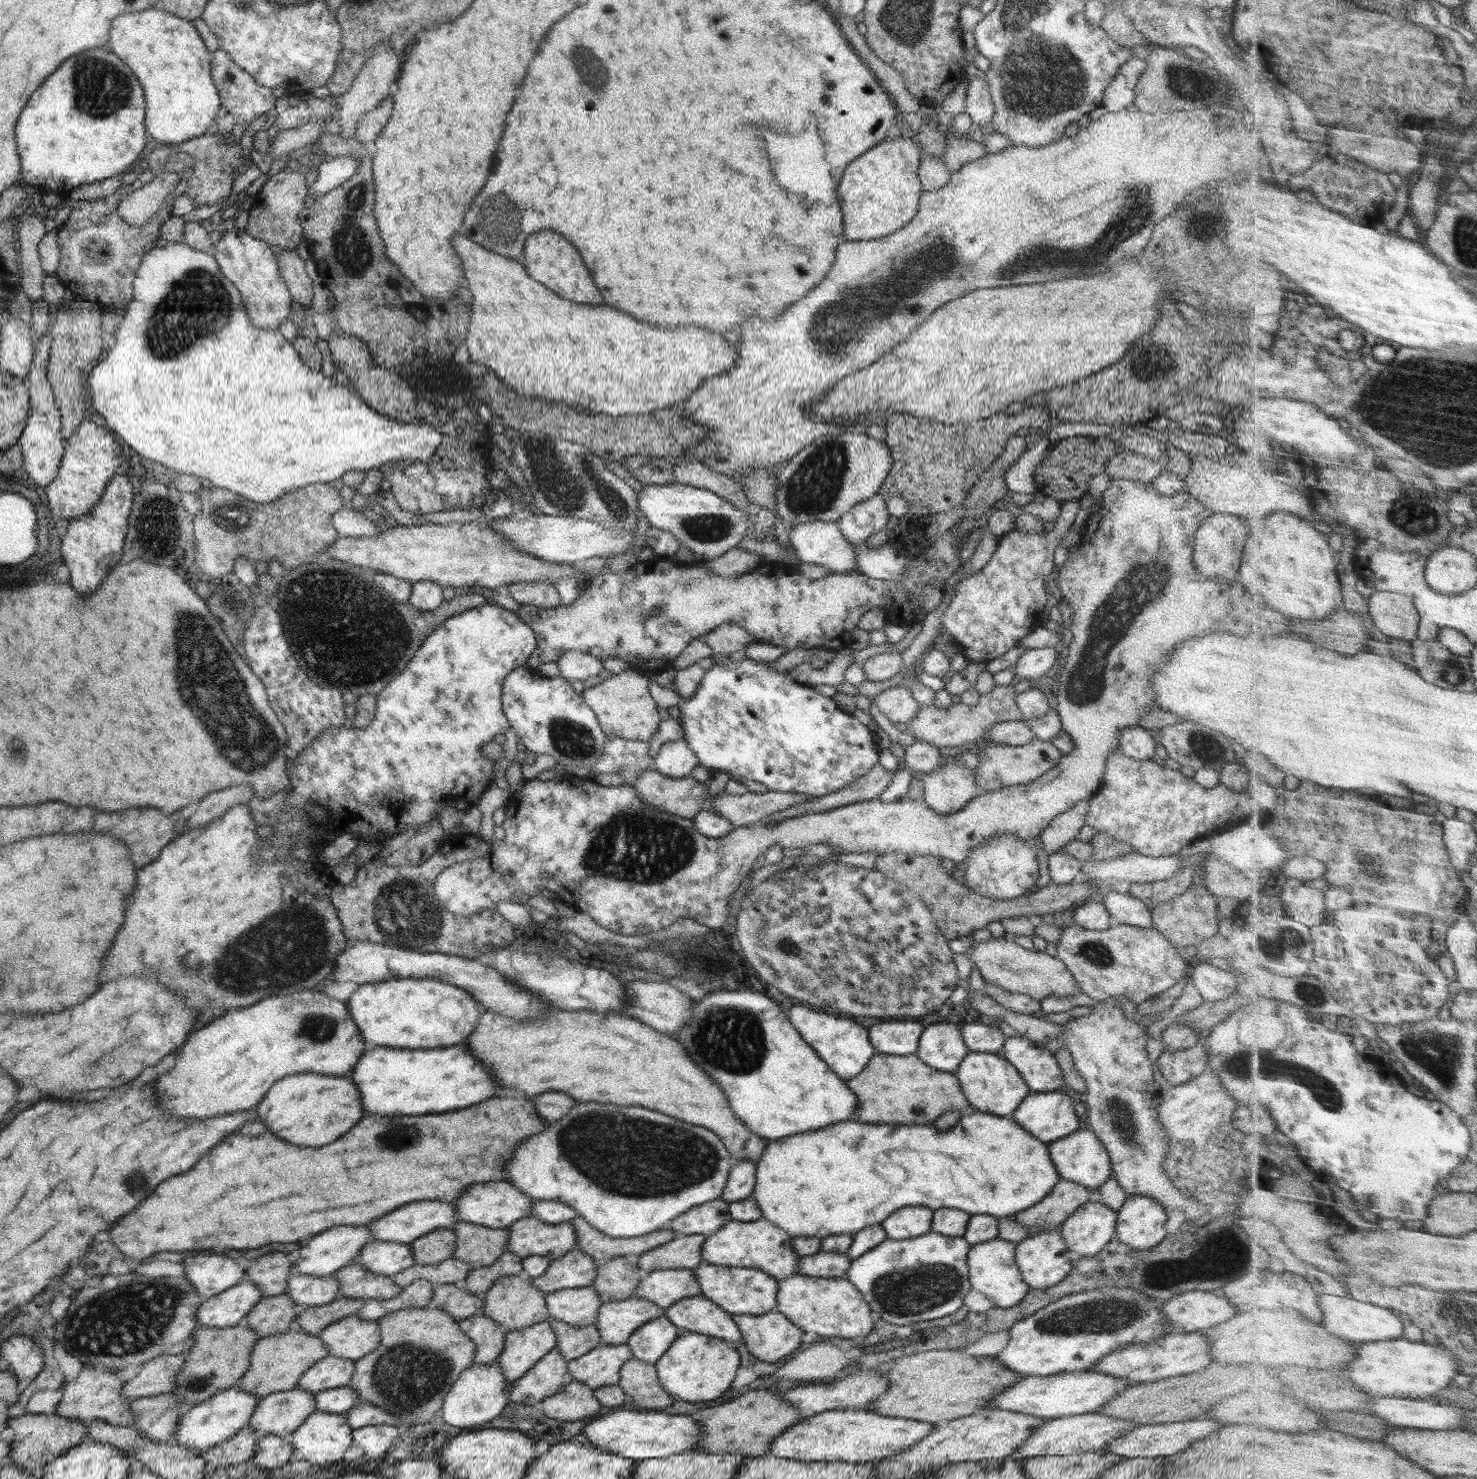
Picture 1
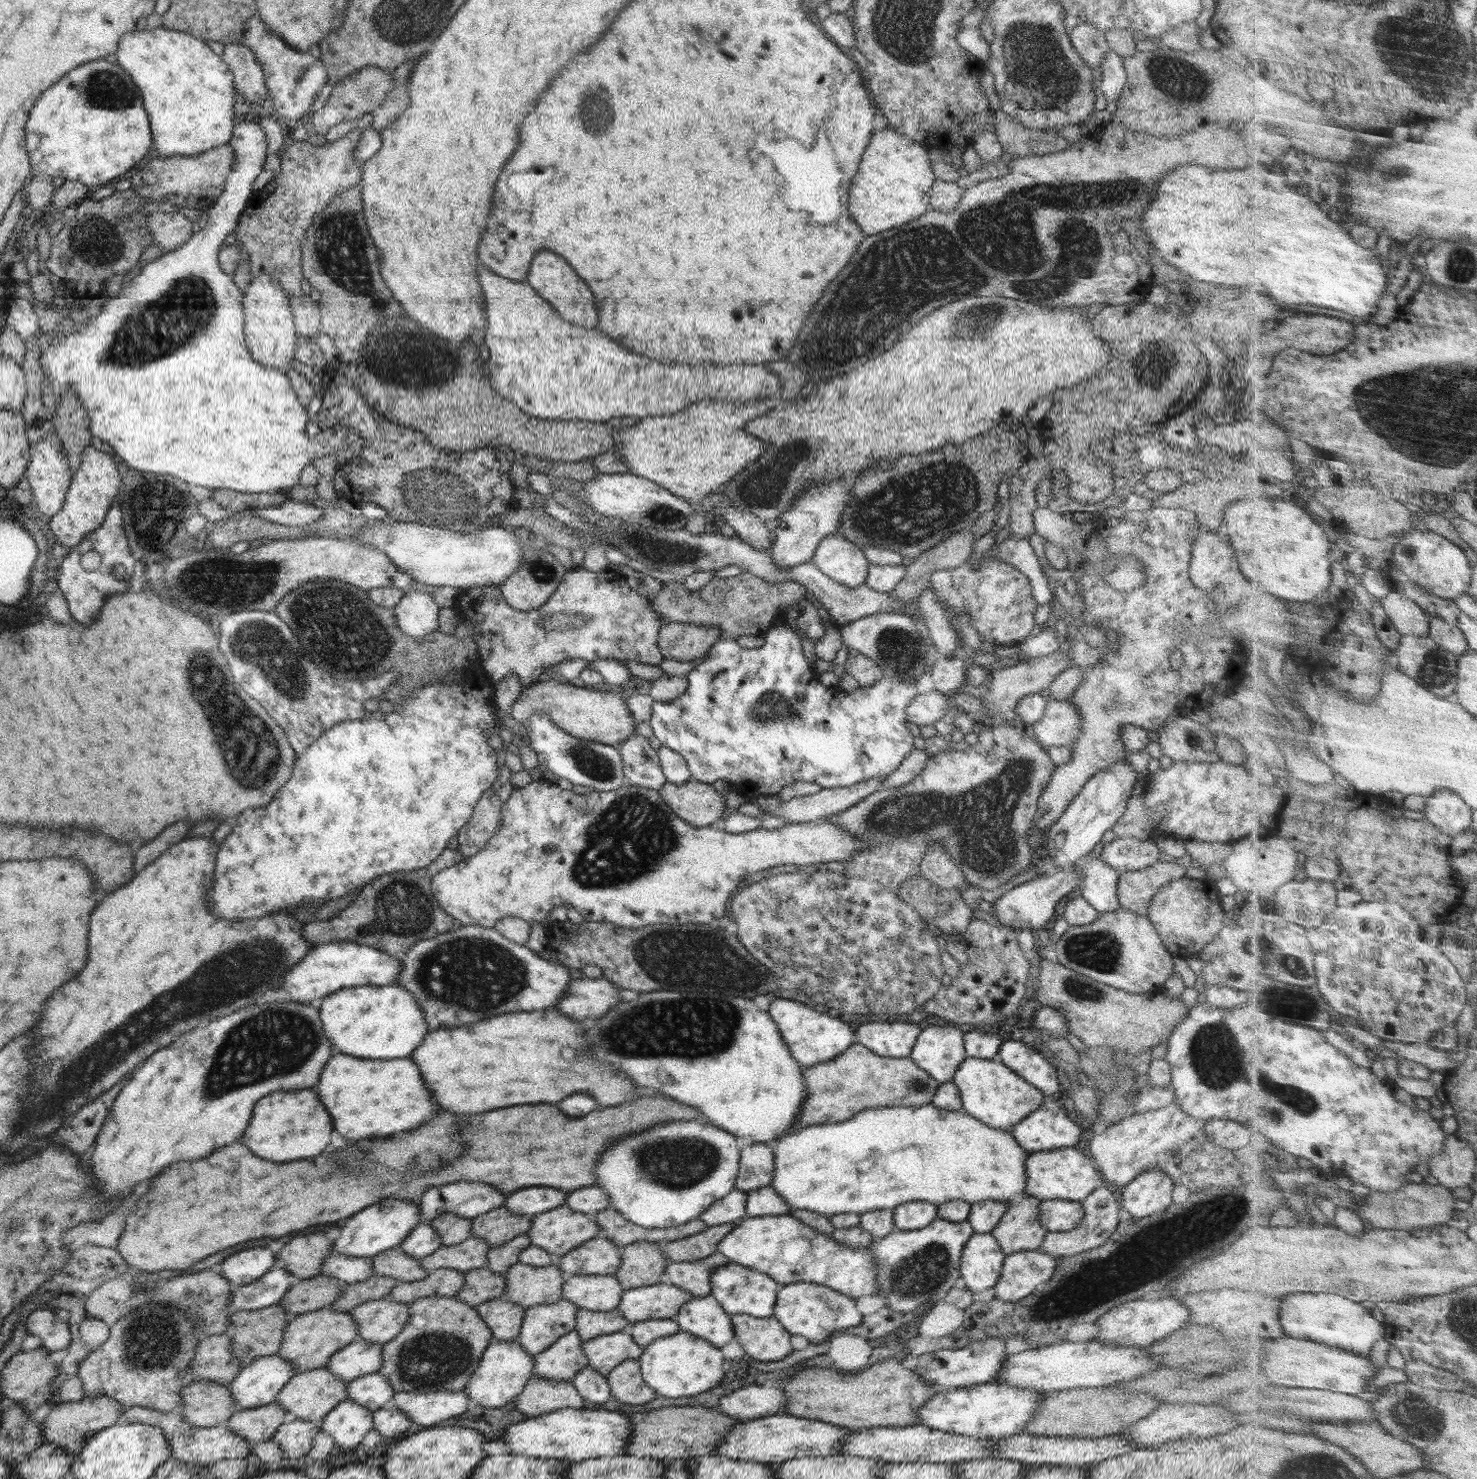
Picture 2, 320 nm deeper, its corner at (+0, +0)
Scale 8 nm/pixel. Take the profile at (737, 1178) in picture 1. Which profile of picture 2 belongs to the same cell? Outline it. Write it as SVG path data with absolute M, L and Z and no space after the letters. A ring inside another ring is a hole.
M744 1142L740 1149L739 1171L735 1188L748 1192L770 1185L774 1178L775 1169L772 1145Z

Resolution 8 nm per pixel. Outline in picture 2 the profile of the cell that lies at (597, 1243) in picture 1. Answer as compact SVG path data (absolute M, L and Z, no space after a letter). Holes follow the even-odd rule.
M612 1206L594 1214L593 1217L596 1224L599 1224L600 1228L606 1232L607 1239L619 1248L638 1241L662 1245L666 1242L698 1234L708 1227L705 1222L696 1218L680 1226L644 1228L624 1218L624 1215Z

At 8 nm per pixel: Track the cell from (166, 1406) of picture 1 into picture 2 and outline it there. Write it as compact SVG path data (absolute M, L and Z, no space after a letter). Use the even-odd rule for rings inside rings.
M192 1382L181 1391L181 1397L180 1414L200 1428L226 1424L238 1408L228 1386L216 1382Z

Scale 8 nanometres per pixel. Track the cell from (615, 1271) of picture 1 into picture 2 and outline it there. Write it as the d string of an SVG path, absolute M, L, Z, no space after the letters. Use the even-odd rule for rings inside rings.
M638 1241L621 1247L620 1251L621 1263L613 1276L624 1291L641 1286L671 1283L665 1271L669 1260L661 1245Z

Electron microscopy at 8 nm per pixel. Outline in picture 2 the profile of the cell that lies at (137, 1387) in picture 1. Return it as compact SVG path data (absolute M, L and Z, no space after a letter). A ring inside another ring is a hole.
M228 1333L201 1338L196 1347L193 1362L186 1371L188 1376L192 1376L192 1382L216 1382L216 1384L229 1386L236 1379L242 1367L241 1362L232 1354L230 1344L232 1342Z

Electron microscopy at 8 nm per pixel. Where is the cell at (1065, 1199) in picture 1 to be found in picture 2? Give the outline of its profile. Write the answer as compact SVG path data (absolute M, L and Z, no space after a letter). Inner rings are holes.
M1026 1195L1021 1202L1008 1203L1004 1216L989 1232L1006 1255L1037 1250L1047 1230L1039 1221L1040 1199Z

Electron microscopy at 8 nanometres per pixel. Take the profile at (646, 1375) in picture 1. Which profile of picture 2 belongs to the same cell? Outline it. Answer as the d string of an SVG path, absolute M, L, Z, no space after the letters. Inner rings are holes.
M637 1359L624 1360L614 1367L606 1378L613 1399L622 1403L625 1408L632 1404L644 1404L660 1397L656 1391L652 1391L644 1383Z

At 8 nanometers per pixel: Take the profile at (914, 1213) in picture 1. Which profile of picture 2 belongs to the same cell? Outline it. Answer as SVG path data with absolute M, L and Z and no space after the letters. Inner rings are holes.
M910 1201L893 1208L895 1226L900 1231L924 1228L938 1218L937 1205L926 1201Z

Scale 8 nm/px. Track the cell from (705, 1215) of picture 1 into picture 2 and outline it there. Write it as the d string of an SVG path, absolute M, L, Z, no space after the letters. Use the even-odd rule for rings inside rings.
M732 1189L724 1198L712 1203L698 1219L705 1222L708 1227L738 1223L747 1215L747 1193L740 1189Z

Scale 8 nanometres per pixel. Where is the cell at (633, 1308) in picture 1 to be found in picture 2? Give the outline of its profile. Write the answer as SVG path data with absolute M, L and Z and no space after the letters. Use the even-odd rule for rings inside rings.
M672 1283L641 1286L623 1291L618 1310L624 1315L624 1320L628 1322L628 1325L642 1322L644 1319L674 1319L680 1307L691 1298L693 1296L689 1292Z

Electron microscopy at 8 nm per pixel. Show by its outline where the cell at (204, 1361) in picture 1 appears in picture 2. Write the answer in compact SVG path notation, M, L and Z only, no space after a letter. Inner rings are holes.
M278 1304L267 1306L260 1310L238 1310L231 1312L230 1328L228 1335L232 1344L230 1350L232 1354L241 1362L241 1366L246 1366L254 1357L266 1357L276 1355L284 1339L284 1330L288 1325L286 1312Z

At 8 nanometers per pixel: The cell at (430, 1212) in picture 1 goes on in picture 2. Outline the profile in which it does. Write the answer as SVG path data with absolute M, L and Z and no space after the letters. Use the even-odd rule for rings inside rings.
M459 1180L428 1187L418 1200L421 1222L430 1222L442 1213L473 1219L504 1206L506 1197L495 1186L485 1182Z

